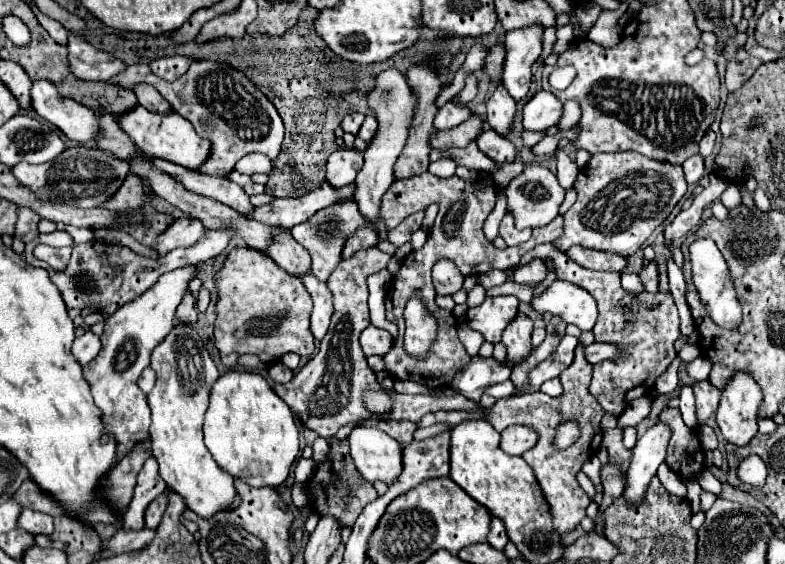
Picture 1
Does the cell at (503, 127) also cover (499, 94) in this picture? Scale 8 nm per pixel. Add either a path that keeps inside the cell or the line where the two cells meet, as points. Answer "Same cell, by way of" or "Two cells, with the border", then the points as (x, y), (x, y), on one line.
Same cell, by way of (500, 111)

